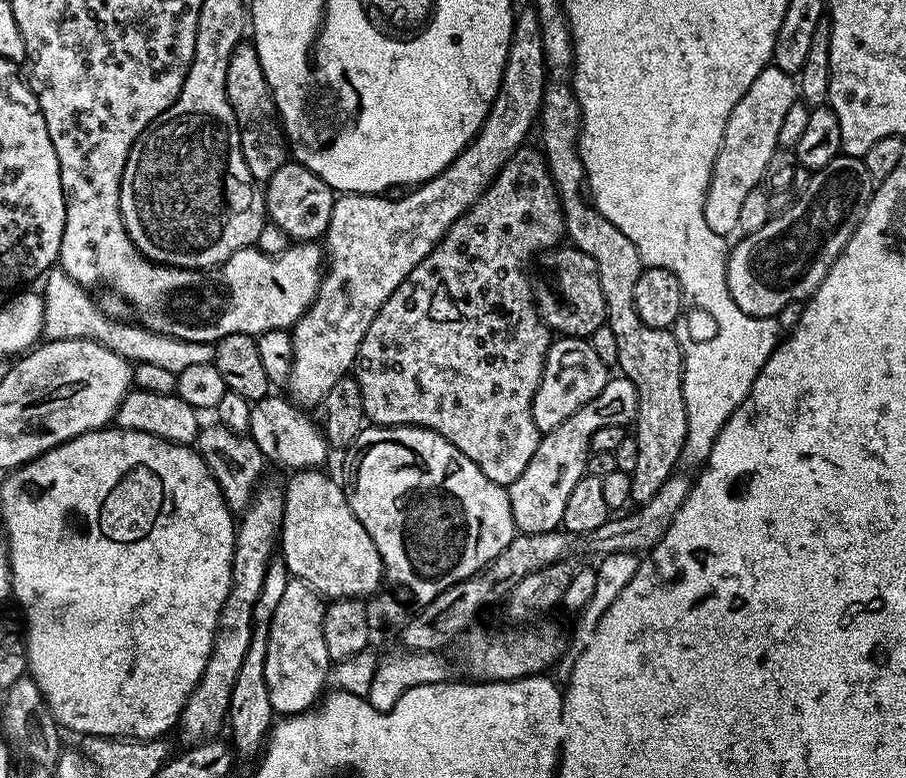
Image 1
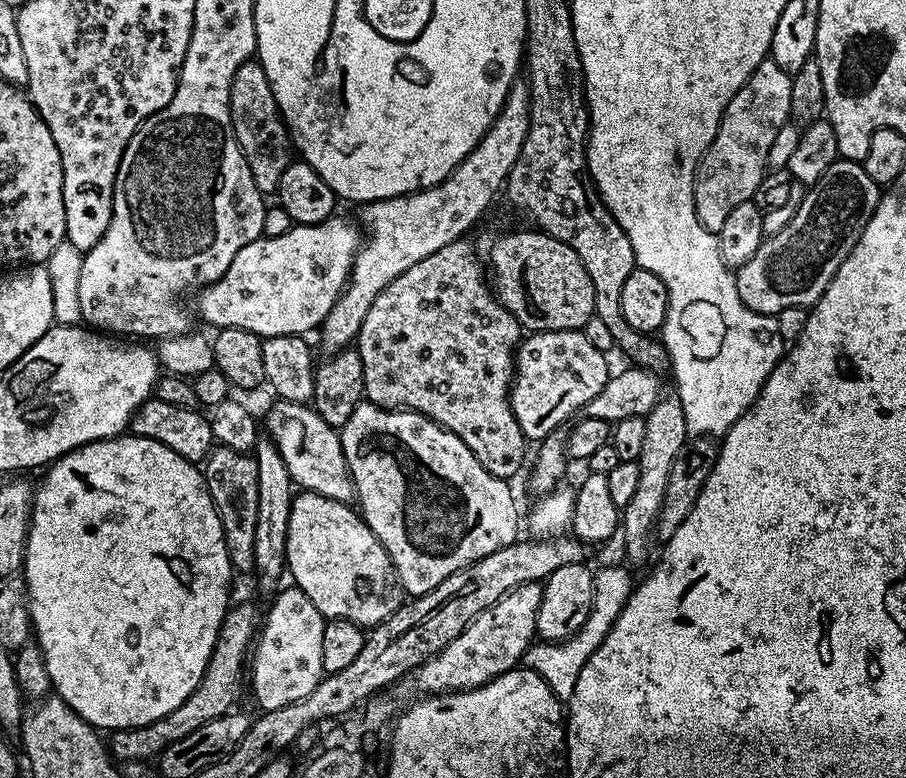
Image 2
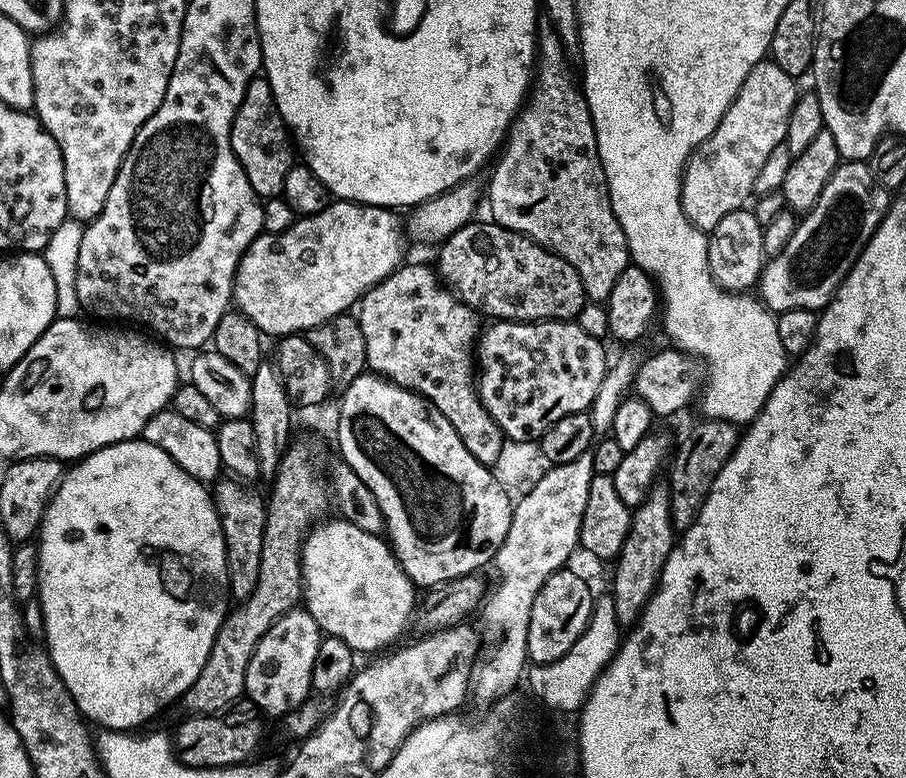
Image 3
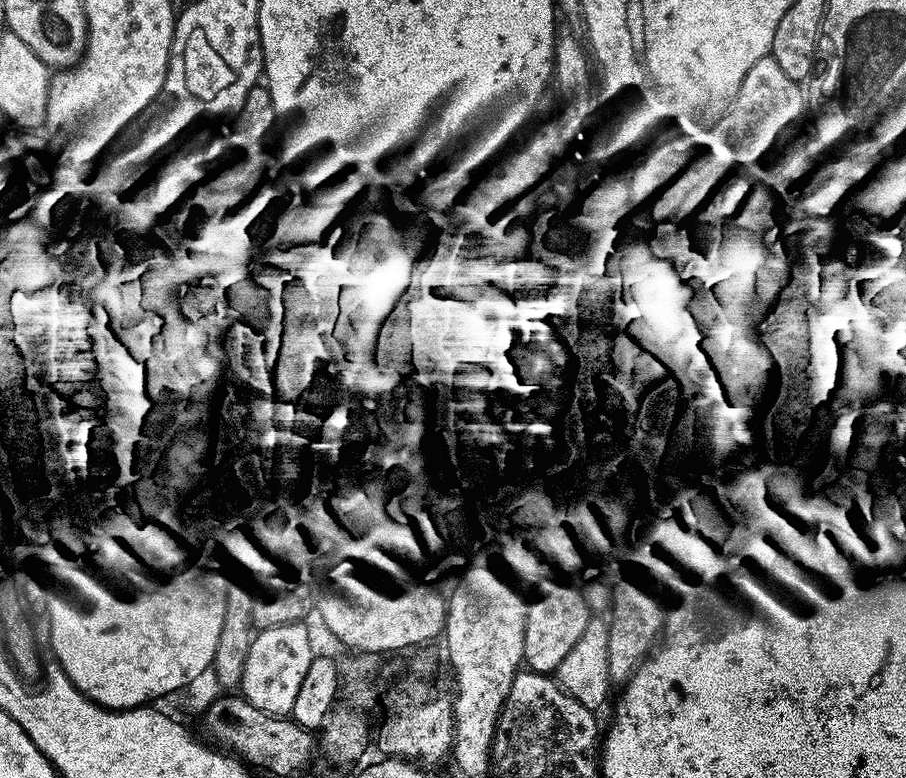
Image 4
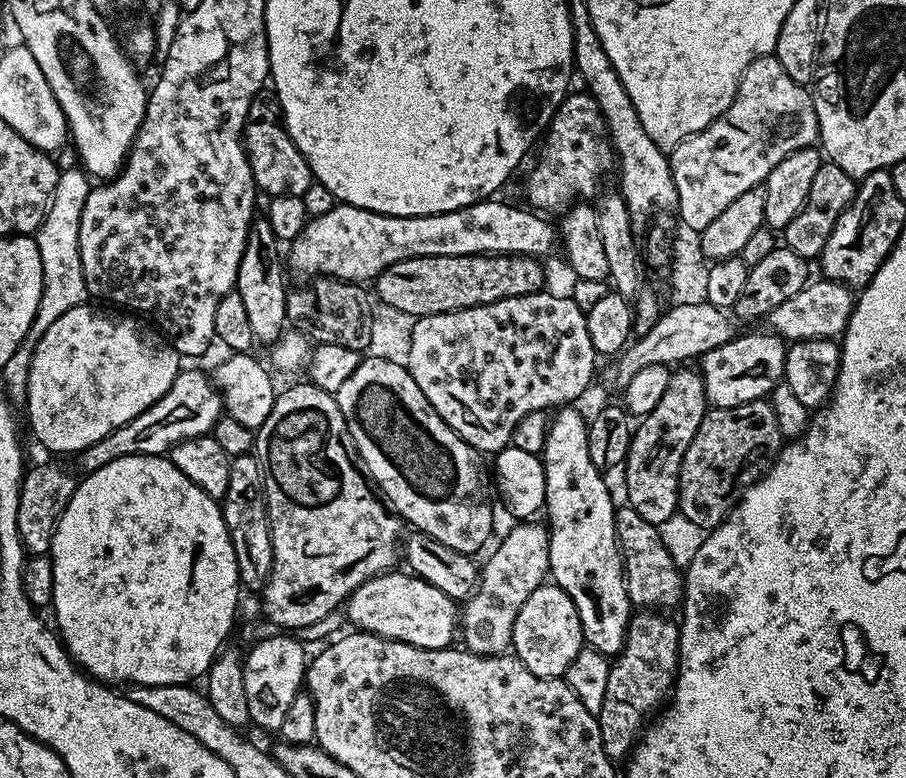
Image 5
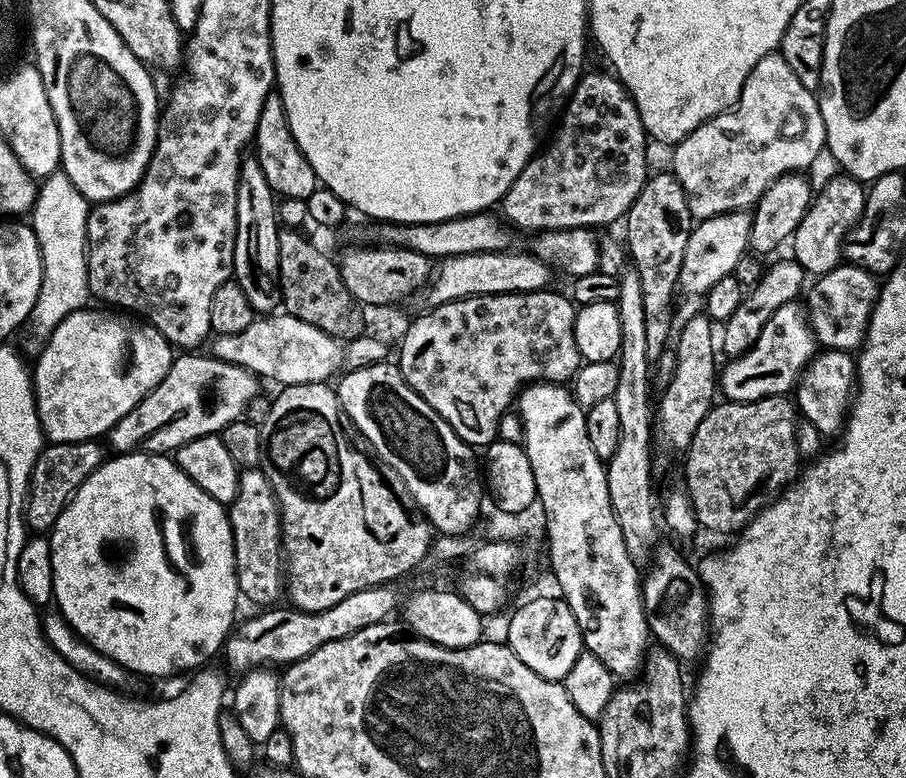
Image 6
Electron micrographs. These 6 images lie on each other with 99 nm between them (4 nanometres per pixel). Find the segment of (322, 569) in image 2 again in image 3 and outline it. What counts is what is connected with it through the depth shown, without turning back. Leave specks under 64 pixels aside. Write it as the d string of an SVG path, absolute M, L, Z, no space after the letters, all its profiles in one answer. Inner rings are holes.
M343 518L328 519L321 519L313 527L300 552L303 603L314 622L318 622L321 633L342 638L357 654L376 652L394 643L407 630L408 623L413 623L418 608L417 589L396 560L395 552L380 536L366 534L366 530L358 530L358 526Z

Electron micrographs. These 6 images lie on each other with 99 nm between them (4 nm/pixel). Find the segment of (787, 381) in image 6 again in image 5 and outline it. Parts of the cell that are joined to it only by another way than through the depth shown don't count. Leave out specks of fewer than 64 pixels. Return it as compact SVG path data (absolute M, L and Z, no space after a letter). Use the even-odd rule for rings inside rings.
M763 331L753 336L733 335L730 342L710 350L699 361L698 371L704 377L704 389L711 407L733 408L763 400L783 381L788 353L785 341L771 331Z

